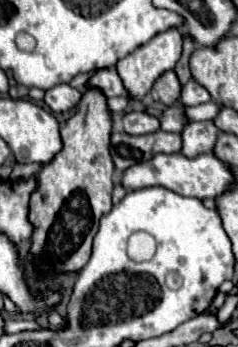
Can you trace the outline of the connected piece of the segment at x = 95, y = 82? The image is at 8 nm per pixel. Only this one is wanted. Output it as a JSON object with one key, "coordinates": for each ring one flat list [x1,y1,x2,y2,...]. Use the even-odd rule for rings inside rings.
{"coordinates":[[99,70,99,72,95,72,87,80,85,88,97,88,107,98,111,98,111,96,127,96,125,88,123,88,123,82,121,82,121,78,117,76,115,70]]}

